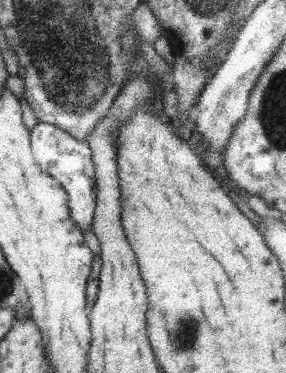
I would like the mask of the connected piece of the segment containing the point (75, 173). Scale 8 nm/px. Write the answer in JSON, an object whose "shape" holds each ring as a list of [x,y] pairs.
{"shape":[[[37,123],[30,132],[31,151],[35,163],[48,176],[52,176],[63,187],[67,195],[68,213],[80,229],[92,229],[95,213],[96,179],[91,163],[91,149],[88,142],[76,140],[54,124]]]}

